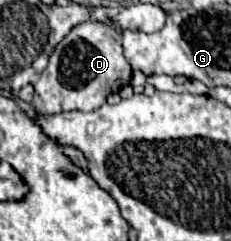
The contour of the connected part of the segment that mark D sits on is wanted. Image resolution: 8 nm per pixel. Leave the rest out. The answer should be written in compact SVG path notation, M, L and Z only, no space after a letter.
M101 22L77 24L49 56L49 66L35 82L33 106L41 114L57 114L65 110L91 112L107 102L107 96L119 92L131 82L131 66L123 56L121 34L113 26Z

